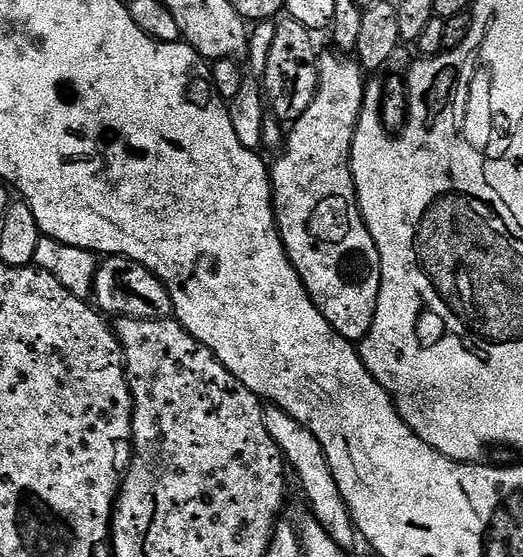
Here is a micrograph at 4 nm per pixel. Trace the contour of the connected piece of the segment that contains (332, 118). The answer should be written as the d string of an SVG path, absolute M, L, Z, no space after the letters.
M328 36L322 39L321 45L319 41L315 49L317 82L307 107L303 107L303 115L287 126L285 138L270 155L269 161L267 157L265 187L277 245L297 276L302 291L338 337L356 339L375 311L373 295L378 292L375 251L371 239L367 239L367 231L363 231L363 223L359 223L357 212L353 210L353 189L349 185L349 132L371 69L365 64L360 49L337 40L336 36Z

